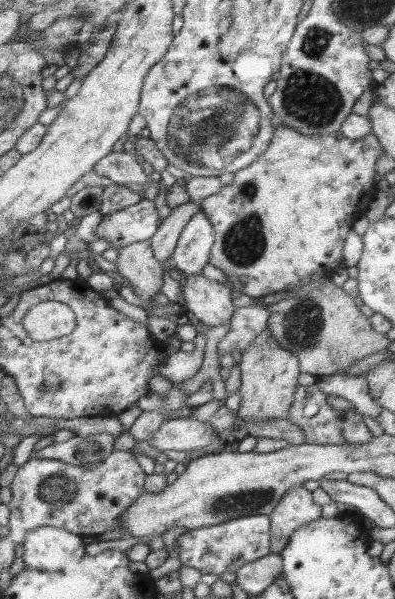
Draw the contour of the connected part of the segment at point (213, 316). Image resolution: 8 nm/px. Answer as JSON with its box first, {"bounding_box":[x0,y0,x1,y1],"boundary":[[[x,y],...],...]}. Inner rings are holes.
{"bounding_box":[183,276,237,327],"boundary":[[[186,276],[183,295],[187,309],[209,327],[231,324],[237,308],[232,304],[232,290],[227,284],[213,282],[206,276]]]}

